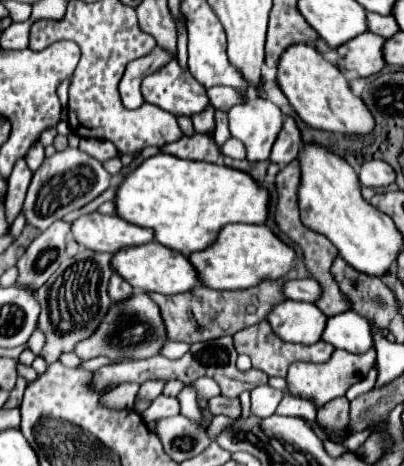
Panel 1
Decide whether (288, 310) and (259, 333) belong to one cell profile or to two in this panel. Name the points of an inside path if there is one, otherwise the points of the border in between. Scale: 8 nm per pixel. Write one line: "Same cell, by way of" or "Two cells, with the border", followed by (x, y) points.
Two cells, with the border (266, 321), (270, 324), (274, 334), (277, 334), (284, 342), (310, 345), (318, 343), (321, 339)

